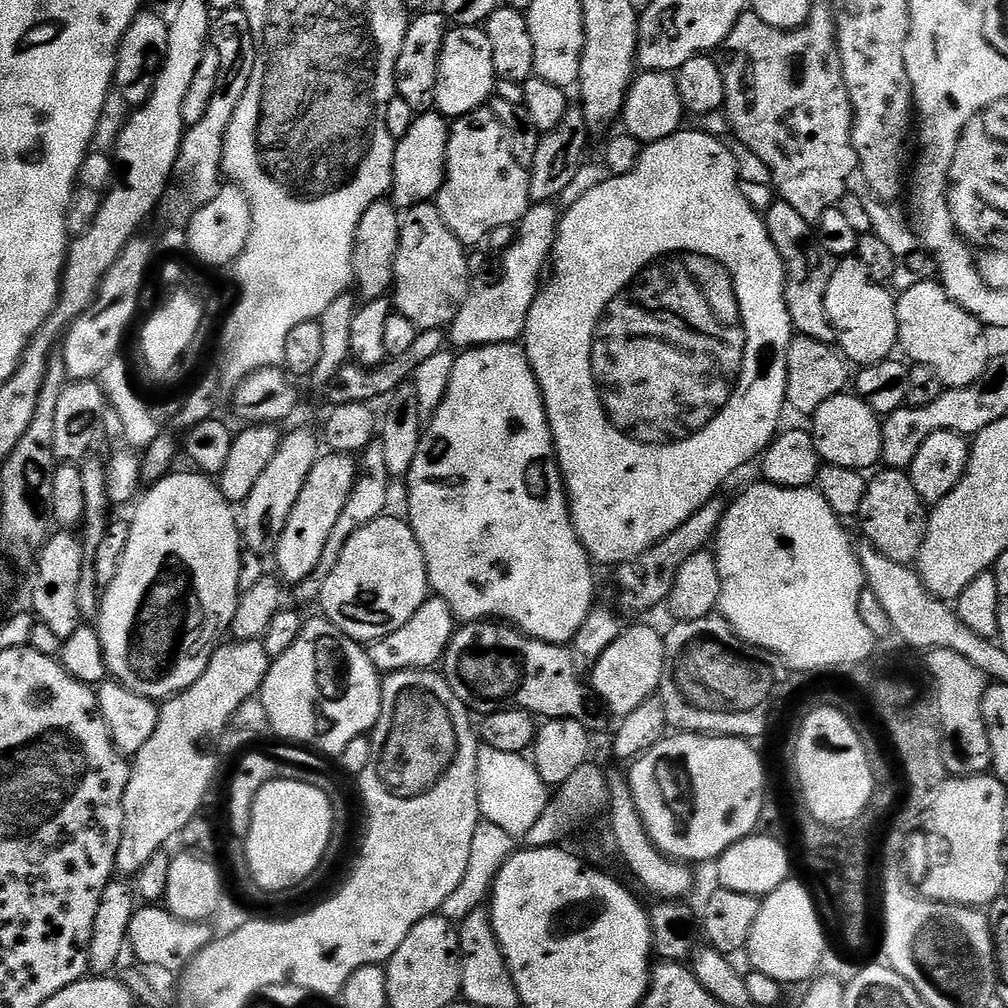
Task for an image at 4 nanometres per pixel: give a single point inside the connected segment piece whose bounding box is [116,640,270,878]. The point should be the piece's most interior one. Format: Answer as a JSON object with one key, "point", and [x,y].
{"point":[168,780]}

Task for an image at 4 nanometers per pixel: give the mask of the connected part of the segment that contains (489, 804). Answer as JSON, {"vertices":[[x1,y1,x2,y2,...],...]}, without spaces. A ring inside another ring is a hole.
{"vertices":[[487,746,481,747,478,754,478,802,480,814,494,826,502,826,506,834,514,838,524,838,534,822,541,817,550,799,549,785,538,774,535,763,527,755,506,750,494,750]]}

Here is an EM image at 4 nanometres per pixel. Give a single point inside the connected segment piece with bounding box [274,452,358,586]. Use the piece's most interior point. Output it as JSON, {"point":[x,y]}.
{"point":[323,498]}

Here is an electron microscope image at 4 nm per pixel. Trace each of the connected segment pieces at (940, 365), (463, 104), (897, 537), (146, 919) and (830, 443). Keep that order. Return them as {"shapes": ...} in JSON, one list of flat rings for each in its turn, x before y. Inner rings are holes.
{"shapes":[[[920,280,912,284,896,300,898,344,903,355,912,364,930,366,944,383,945,389,965,388,988,369,990,351,984,337,985,325,950,298,944,285,932,280]],[[480,26,449,27,438,62,435,111,445,118,455,118,485,107,496,91,496,81,494,50,490,50,487,31]],[[880,470,876,474,876,477,868,480,866,498,862,498,860,507,858,523,864,531,863,539,886,554,886,558,894,558,894,562,899,564,911,565,919,557,924,532,928,529,929,513,926,505,914,490,912,477,907,471]],[[140,906,137,907,134,918,130,918,130,952,133,952,142,963,149,964,149,969,161,967,180,974,195,956,202,954,202,950,206,950,206,946,212,944,212,926,203,920,178,918,164,906]],[[841,394,822,402,822,406,818,406,818,410,811,417,810,423,816,449,824,464,869,470,868,468,875,469,881,463,882,420,859,396]]]}

